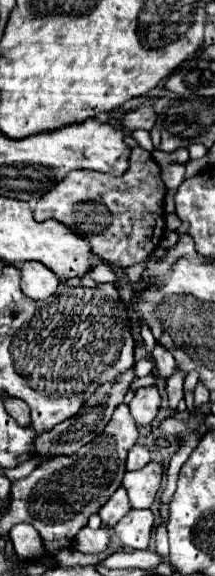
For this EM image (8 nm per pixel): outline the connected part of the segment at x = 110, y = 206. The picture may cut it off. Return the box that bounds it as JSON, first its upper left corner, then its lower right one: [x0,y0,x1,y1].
[33,146,165,268]

